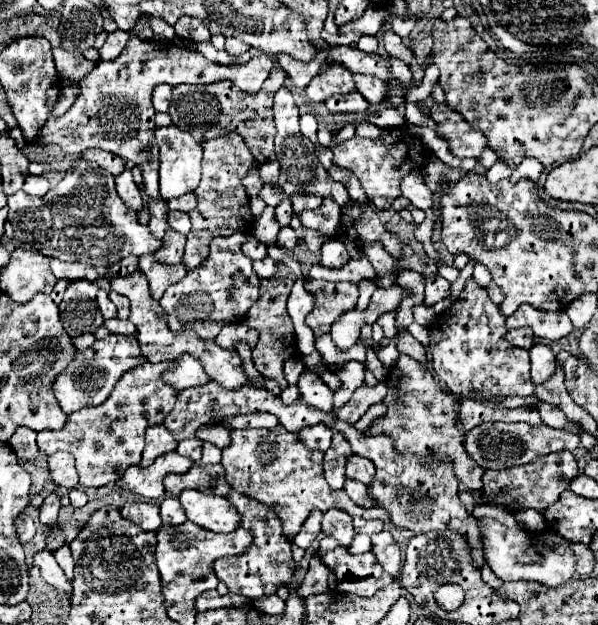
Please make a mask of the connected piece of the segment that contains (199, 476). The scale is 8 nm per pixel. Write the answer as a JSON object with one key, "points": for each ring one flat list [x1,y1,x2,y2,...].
{"points":[[195,463,193,469,185,475,165,477,165,491,173,497,179,497,183,489,197,489,215,495,227,495,231,485,225,481,223,465,201,465]]}

